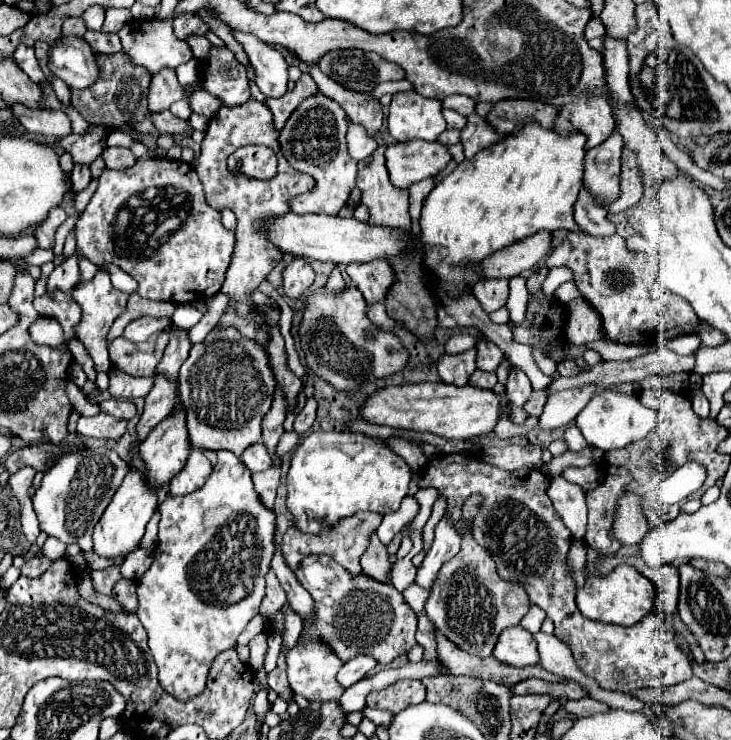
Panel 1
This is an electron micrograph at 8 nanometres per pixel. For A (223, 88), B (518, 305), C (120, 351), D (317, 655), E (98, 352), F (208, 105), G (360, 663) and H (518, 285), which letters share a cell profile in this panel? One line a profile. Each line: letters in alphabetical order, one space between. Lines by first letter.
A
B H
C
D
E
F
G

